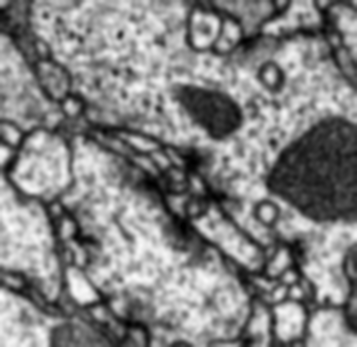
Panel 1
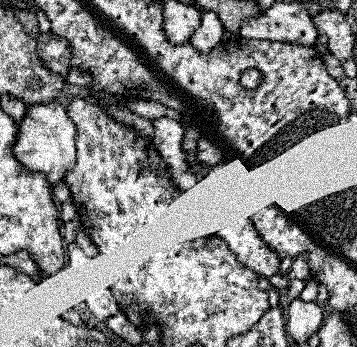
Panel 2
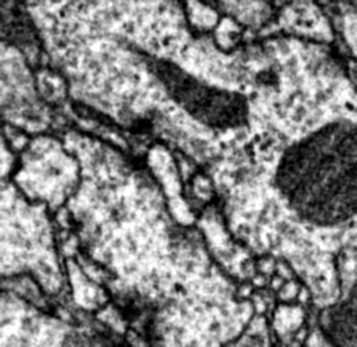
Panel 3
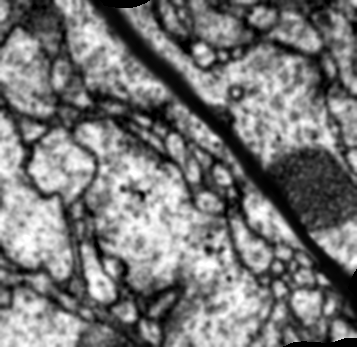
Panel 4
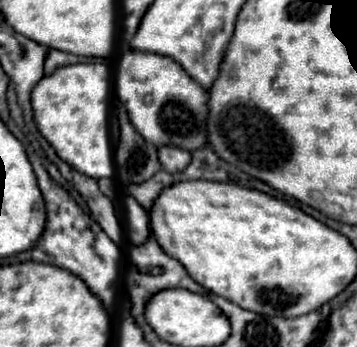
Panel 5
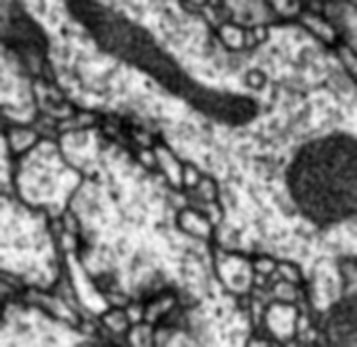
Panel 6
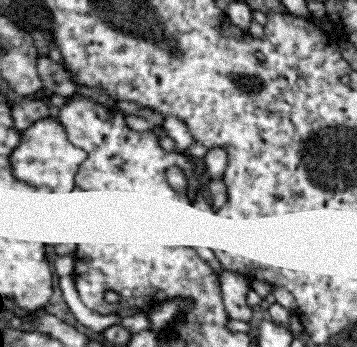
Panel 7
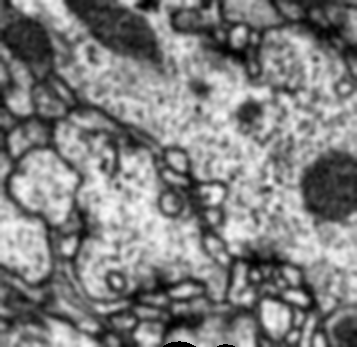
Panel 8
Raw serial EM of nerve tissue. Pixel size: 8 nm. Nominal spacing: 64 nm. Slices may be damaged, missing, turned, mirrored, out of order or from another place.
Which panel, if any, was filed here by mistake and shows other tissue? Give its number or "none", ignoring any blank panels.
5

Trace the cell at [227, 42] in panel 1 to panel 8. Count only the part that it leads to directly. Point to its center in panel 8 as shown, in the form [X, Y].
[238, 36]

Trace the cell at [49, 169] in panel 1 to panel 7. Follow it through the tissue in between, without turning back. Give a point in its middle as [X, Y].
[47, 157]

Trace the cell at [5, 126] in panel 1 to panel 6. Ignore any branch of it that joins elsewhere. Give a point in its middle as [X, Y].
[22, 139]

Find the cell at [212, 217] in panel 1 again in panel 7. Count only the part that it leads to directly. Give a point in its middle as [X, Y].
[234, 290]

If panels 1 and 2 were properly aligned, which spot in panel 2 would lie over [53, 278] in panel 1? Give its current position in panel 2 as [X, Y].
[55, 257]

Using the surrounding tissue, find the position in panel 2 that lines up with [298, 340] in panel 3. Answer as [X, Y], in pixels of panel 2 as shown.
[312, 340]

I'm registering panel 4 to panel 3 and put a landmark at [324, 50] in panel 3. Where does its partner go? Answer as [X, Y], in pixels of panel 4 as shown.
[306, 63]

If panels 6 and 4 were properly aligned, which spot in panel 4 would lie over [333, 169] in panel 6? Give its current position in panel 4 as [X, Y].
[315, 182]

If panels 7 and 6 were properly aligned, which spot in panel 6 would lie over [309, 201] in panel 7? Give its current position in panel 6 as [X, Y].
[303, 230]

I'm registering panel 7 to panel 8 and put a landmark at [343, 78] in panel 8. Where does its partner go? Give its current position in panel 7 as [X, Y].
[344, 70]

